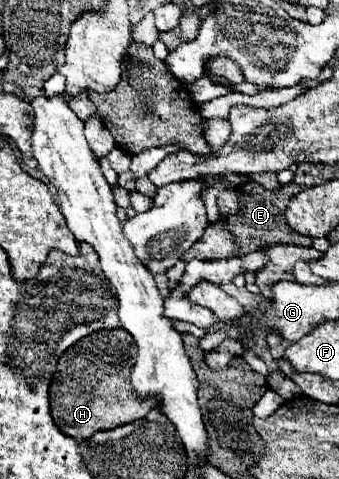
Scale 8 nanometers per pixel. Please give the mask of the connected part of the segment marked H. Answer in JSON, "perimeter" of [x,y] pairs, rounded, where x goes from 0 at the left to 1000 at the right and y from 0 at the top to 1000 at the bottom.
{"perimeter":[[[363,685],[292,689],[227,710],[186,735],[150,793],[150,868],[186,906],[251,919],[286,898],[327,898],[416,877],[463,852],[463,835],[416,835],[386,810],[386,760],[398,756],[398,710]]]}

